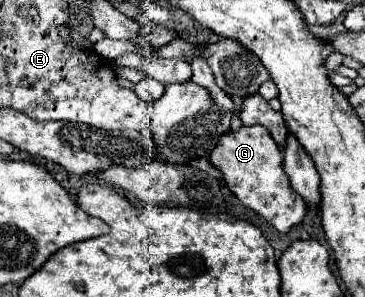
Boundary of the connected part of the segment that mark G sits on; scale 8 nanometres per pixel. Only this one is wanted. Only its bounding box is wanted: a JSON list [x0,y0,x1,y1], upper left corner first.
[210,126,308,234]

